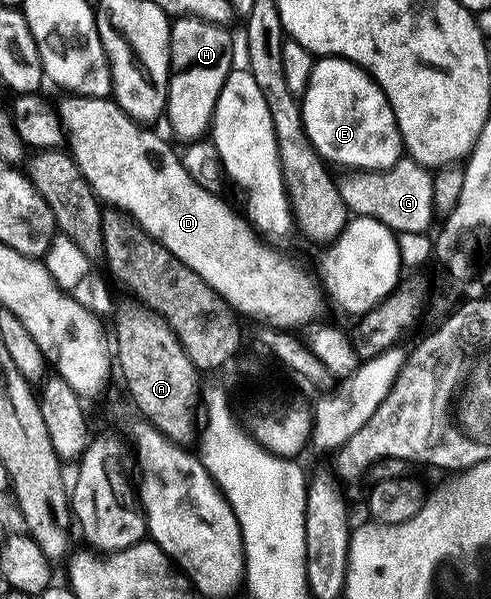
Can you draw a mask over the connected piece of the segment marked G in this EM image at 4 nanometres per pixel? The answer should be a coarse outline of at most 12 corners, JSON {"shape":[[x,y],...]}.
{"shape":[[402,158],[339,181],[353,217],[429,231],[432,172]]}

